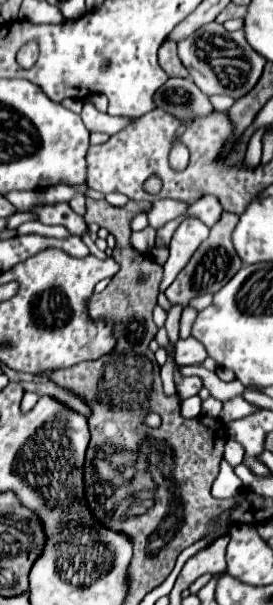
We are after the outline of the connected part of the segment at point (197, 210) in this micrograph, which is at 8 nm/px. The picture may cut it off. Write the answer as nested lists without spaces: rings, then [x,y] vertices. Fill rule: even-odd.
[[[205,196],[205,198],[197,200],[195,204],[191,204],[191,206],[187,208],[187,212],[185,212],[185,214],[181,214],[181,216],[177,218],[177,222],[181,222],[181,220],[185,220],[185,218],[193,216],[193,218],[197,218],[197,220],[205,222],[205,224],[211,228],[213,224],[217,224],[217,222],[219,222],[221,212],[223,212],[223,208],[219,206],[219,200],[217,200],[217,198],[213,198],[213,196]]]

